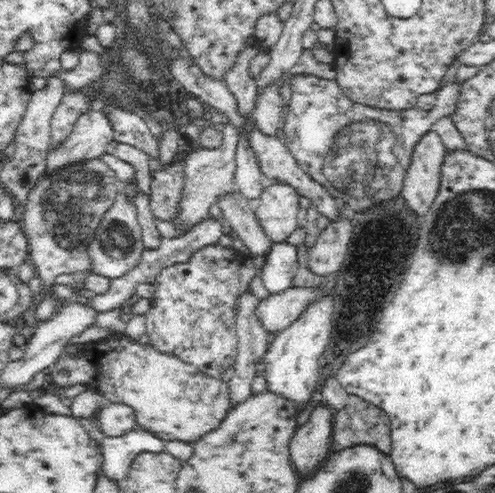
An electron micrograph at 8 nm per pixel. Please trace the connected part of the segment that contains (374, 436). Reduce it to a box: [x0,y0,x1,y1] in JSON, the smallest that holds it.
[331,395,392,454]

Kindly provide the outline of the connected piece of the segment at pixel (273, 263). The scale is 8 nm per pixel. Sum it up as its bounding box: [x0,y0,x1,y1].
[257,243,298,294]

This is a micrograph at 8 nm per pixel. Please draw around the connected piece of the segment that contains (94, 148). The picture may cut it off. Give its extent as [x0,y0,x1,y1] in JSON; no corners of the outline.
[47,103,113,174]

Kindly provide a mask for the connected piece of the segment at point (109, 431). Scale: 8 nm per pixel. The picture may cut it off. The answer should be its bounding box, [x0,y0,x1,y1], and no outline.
[95,402,138,437]

